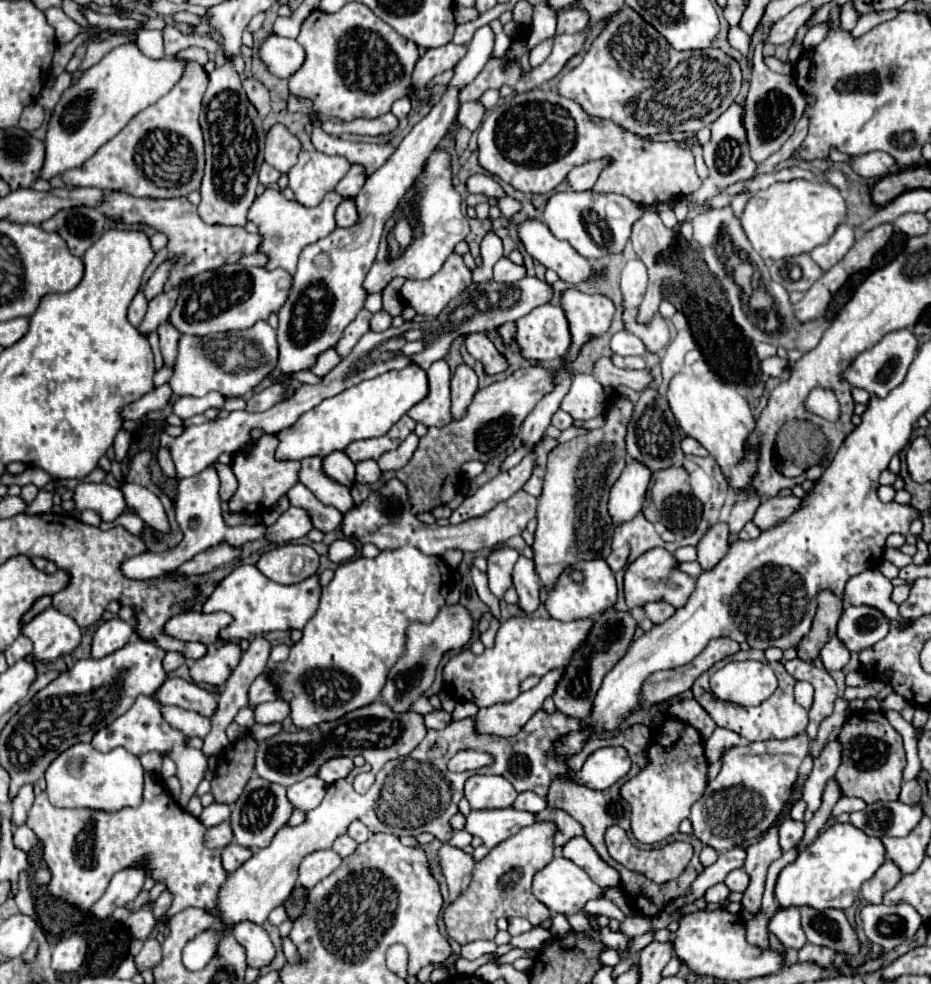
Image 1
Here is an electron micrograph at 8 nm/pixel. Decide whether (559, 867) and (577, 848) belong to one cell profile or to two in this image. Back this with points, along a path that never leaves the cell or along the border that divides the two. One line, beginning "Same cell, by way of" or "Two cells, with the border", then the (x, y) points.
Two cells, with the border (559, 853), (583, 868), (594, 881), (601, 883)

